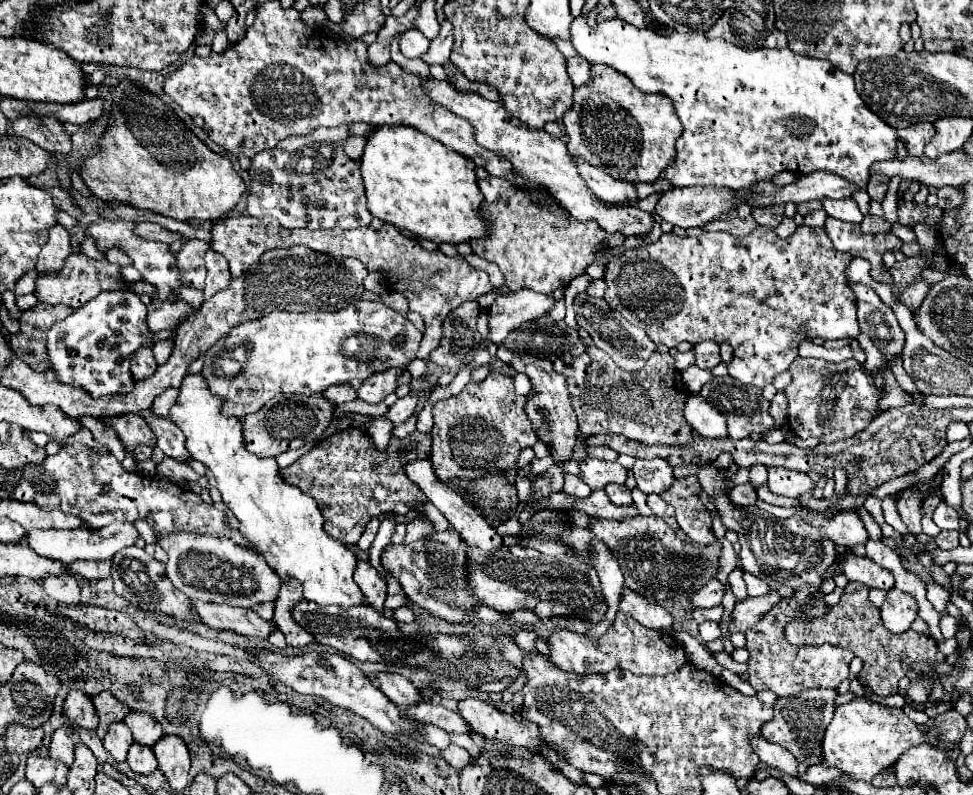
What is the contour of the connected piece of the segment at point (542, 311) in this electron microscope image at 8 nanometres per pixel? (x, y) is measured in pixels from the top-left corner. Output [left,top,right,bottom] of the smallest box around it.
[487,289,553,345]

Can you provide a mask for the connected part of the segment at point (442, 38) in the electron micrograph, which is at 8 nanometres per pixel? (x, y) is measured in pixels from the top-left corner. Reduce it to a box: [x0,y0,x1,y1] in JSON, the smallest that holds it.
[423,19,453,65]

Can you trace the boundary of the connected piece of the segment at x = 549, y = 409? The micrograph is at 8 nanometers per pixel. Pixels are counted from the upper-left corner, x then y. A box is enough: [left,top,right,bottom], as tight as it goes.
[497,345,577,461]

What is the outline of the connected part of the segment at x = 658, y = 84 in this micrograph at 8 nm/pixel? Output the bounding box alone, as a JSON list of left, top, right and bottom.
[571,13,897,189]

